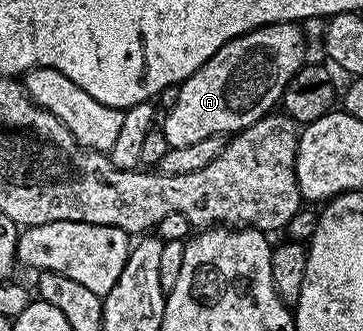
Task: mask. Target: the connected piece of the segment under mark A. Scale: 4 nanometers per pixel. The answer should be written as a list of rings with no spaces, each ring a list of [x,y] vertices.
[[[273,23],[252,29],[224,45],[206,62],[192,77],[188,77],[180,85],[179,100],[165,112],[166,120],[161,120],[160,130],[168,137],[168,145],[192,145],[196,141],[204,141],[204,137],[213,135],[229,136],[231,133],[243,131],[248,125],[260,121],[271,114],[279,106],[288,81],[307,62],[306,39],[302,36],[298,23]]]

